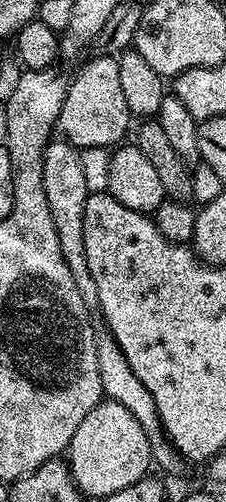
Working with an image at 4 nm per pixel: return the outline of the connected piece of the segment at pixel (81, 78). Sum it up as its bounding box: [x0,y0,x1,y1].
[59,56,131,150]

